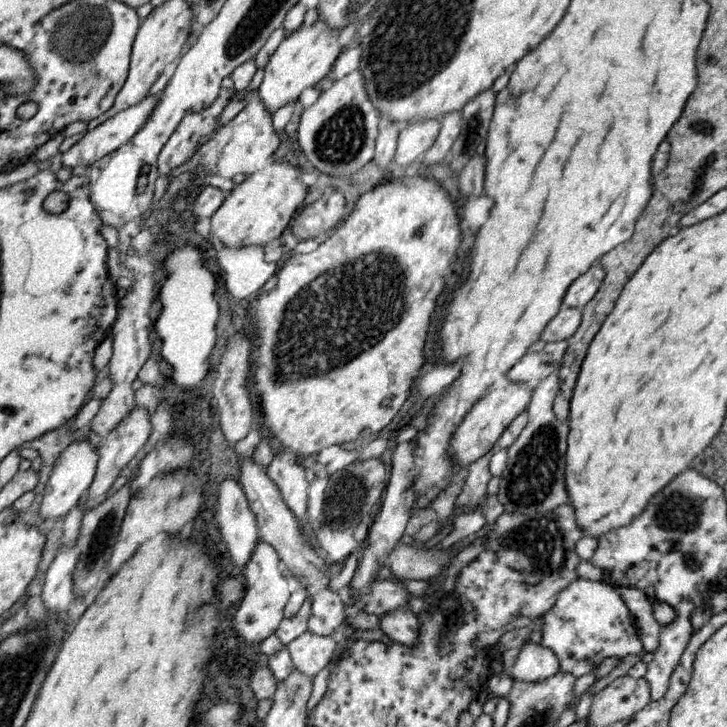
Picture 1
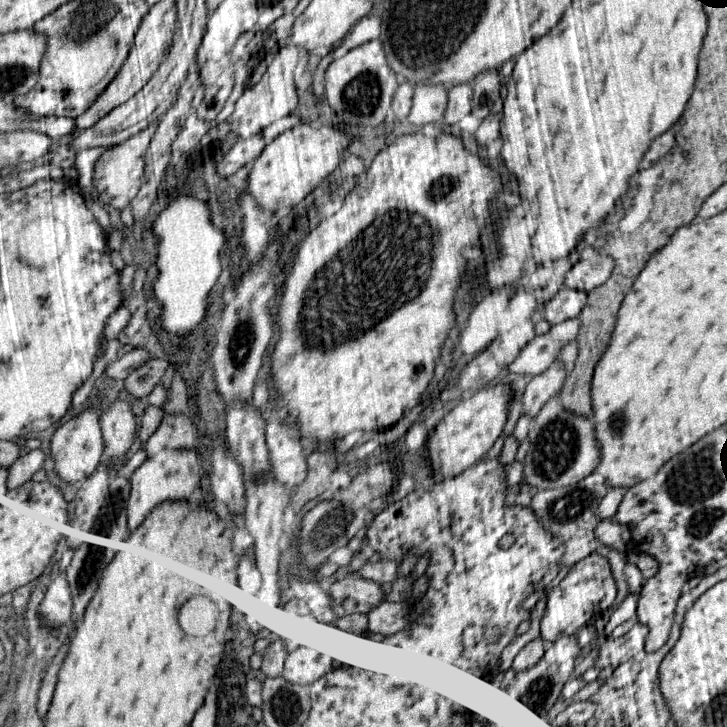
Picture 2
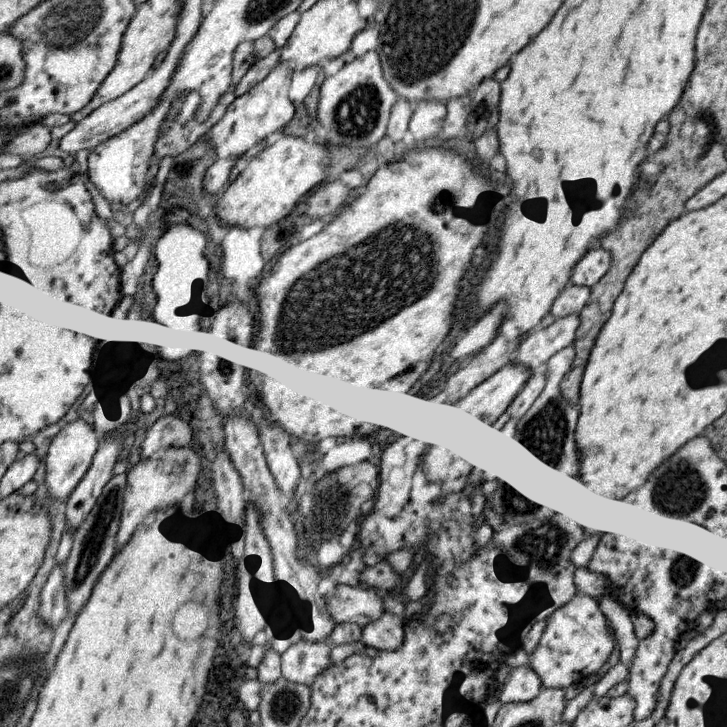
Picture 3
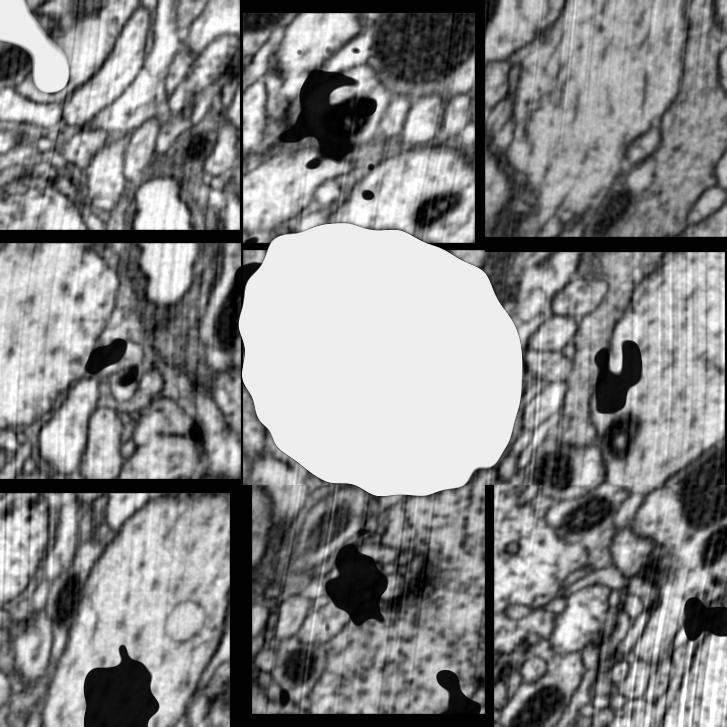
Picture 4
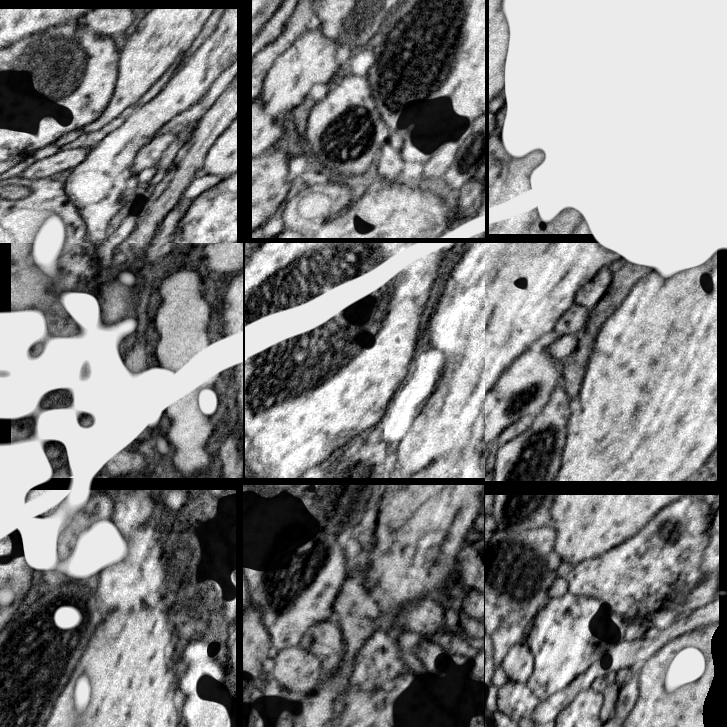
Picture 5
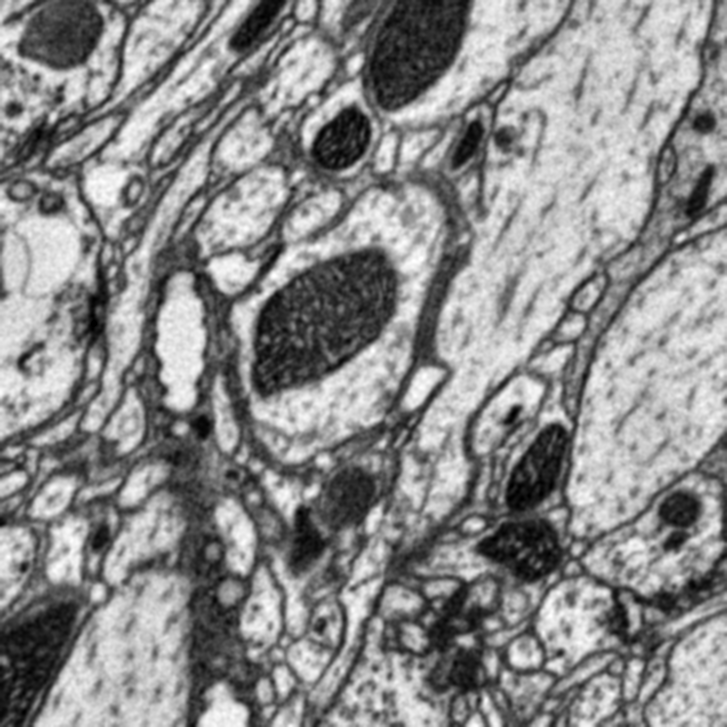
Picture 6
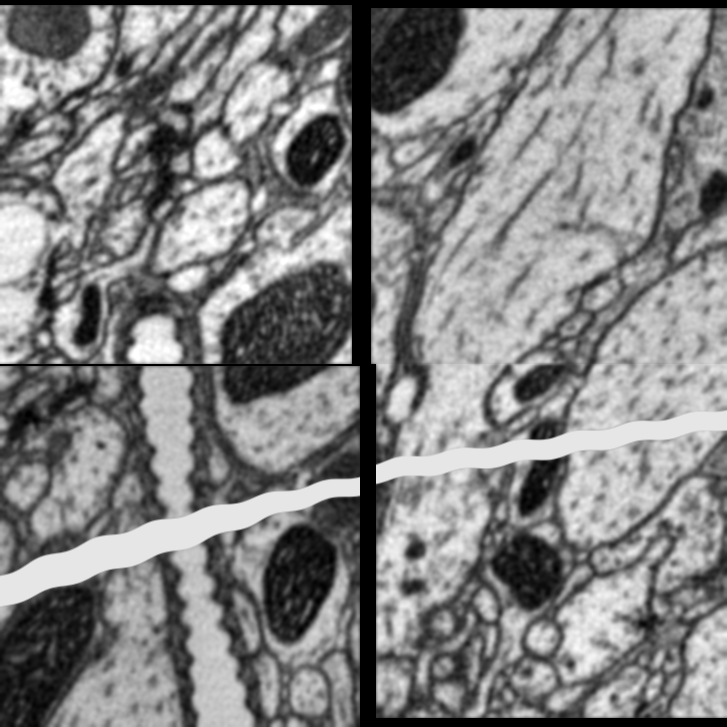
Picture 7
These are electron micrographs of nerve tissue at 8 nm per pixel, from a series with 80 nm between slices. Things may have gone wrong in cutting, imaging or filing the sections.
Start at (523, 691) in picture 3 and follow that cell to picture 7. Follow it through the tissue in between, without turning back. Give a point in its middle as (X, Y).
(542, 639)

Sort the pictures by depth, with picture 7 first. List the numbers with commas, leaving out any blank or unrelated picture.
7, 5, 6, 1, 3, 2, 4

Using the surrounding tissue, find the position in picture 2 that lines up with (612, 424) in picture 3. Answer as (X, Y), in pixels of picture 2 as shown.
(625, 430)

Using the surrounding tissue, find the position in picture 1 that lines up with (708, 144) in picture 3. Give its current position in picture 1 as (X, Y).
(707, 158)

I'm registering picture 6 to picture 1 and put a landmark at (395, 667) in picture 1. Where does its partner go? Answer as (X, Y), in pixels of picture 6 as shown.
(395, 666)

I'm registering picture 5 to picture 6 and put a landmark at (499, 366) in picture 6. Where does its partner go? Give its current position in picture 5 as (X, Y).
(497, 351)

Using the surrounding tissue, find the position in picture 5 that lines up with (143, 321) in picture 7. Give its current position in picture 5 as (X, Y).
(172, 306)

